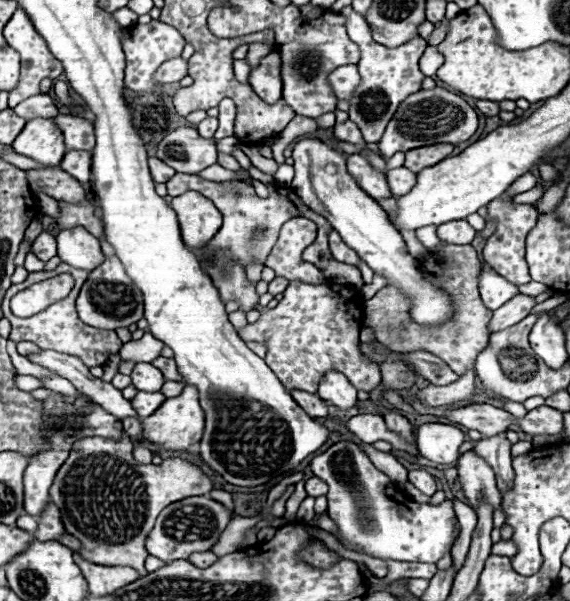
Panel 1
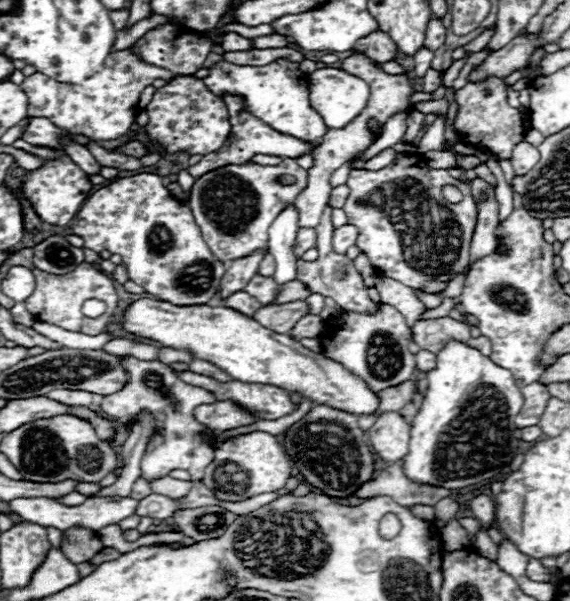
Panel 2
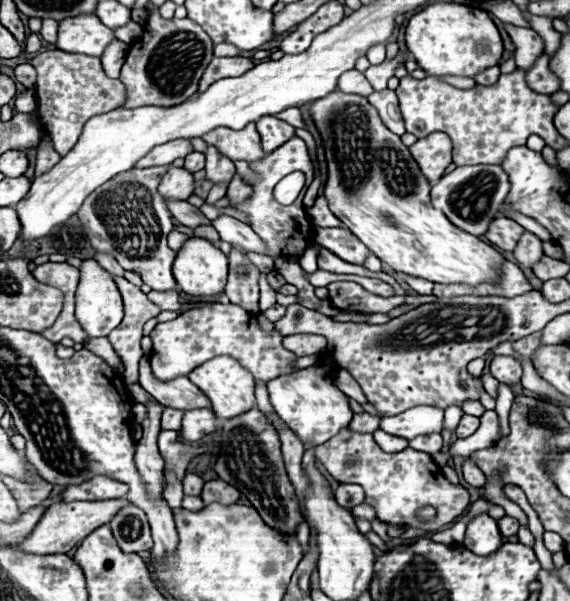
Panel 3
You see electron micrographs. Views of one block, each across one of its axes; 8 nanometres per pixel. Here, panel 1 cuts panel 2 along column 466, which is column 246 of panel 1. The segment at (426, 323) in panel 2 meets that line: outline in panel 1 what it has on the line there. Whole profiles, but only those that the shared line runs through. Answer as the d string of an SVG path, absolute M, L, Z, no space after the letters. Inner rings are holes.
M292 280L278 306L266 310L256 324L246 324L240 330L240 338L268 346L268 366L288 390L298 388L316 394L322 376L336 370L344 374L356 390L372 392L380 384L380 370L360 352L358 332L362 320L364 298L354 288L332 280L324 280L322 284Z

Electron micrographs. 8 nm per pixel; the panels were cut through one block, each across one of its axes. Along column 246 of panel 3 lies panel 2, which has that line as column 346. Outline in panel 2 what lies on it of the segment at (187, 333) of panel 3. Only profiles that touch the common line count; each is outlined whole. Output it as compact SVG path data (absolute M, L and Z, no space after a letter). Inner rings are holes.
M380 304L380 312L376 316L342 312L338 318L326 324L324 332L321 332L318 338L320 338L324 356L340 362L352 374L360 376L372 392L398 386L410 380L416 372L414 354L408 350L410 330L404 322L404 316L388 304Z

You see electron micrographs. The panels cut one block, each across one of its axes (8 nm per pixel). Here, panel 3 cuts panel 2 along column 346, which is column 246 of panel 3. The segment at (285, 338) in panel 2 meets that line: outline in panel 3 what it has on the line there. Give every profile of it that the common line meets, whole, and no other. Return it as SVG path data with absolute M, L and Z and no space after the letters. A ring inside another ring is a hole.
M218 356L214 360L208 360L200 368L194 368L188 374L188 378L208 396L208 400L212 402L212 412L220 420L230 420L230 418L236 418L240 414L256 408L254 378L250 376L250 372L246 368L240 366L238 360L234 360L230 356Z

